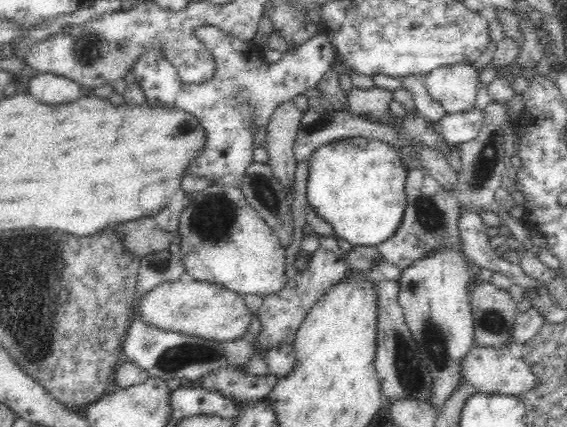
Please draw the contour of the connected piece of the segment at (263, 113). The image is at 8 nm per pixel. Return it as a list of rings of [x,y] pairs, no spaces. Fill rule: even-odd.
[[[198,26],[194,33],[213,54],[216,68],[210,80],[187,85],[181,81],[172,63],[154,51],[144,53],[135,62],[132,72],[150,107],[186,111],[200,122],[200,127],[204,129],[204,149],[183,171],[183,178],[194,175],[199,185],[212,185],[227,175],[244,176],[248,166],[255,162],[254,134],[267,128],[279,104],[288,103],[296,95],[314,89],[331,69],[335,50],[328,36],[318,32],[293,53],[285,52],[281,60],[267,64],[259,45],[240,40],[217,26]]]

